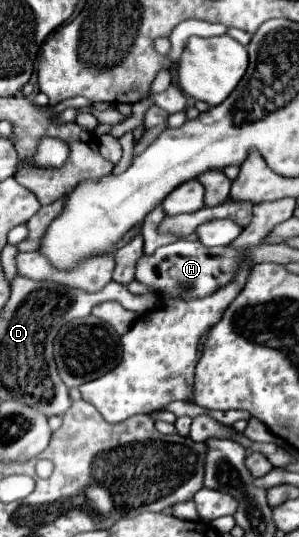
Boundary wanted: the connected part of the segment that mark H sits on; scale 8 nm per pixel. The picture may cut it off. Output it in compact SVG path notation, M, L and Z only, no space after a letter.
M175 241L171 245L159 247L151 257L141 257L137 263L135 279L151 285L157 293L167 293L171 297L191 299L211 295L221 285L229 283L239 265L239 255L231 247L205 247L199 241Z

